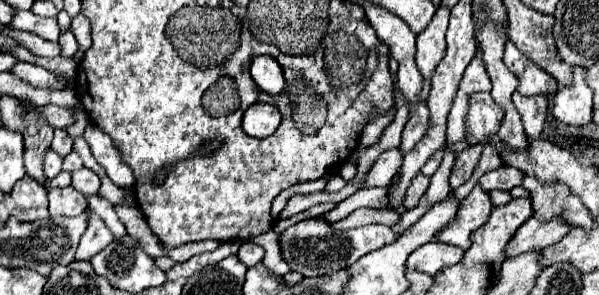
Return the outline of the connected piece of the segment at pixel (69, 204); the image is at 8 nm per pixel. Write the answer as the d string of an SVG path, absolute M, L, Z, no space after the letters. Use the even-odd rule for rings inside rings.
M51 188L49 190L49 212L51 216L79 216L87 210L87 198L75 188Z

